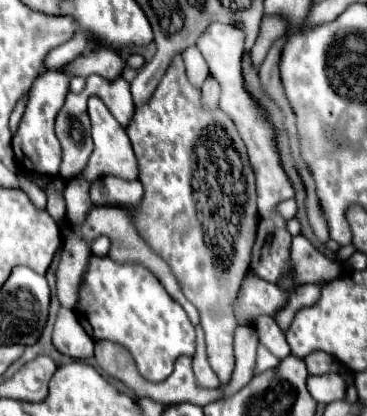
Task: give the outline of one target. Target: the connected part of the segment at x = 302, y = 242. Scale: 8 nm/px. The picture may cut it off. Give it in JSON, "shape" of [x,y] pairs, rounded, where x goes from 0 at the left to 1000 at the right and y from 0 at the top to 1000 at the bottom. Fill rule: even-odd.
{"shape":[[[809,565],[793,579],[793,632],[798,632],[798,651],[787,651],[787,661],[777,661],[771,671],[755,675],[755,690],[771,704],[793,704],[809,685],[831,685],[831,680],[864,680],[864,675],[907,675],[929,661],[935,637],[886,618],[864,594],[853,594],[853,584],[826,570]]]}

